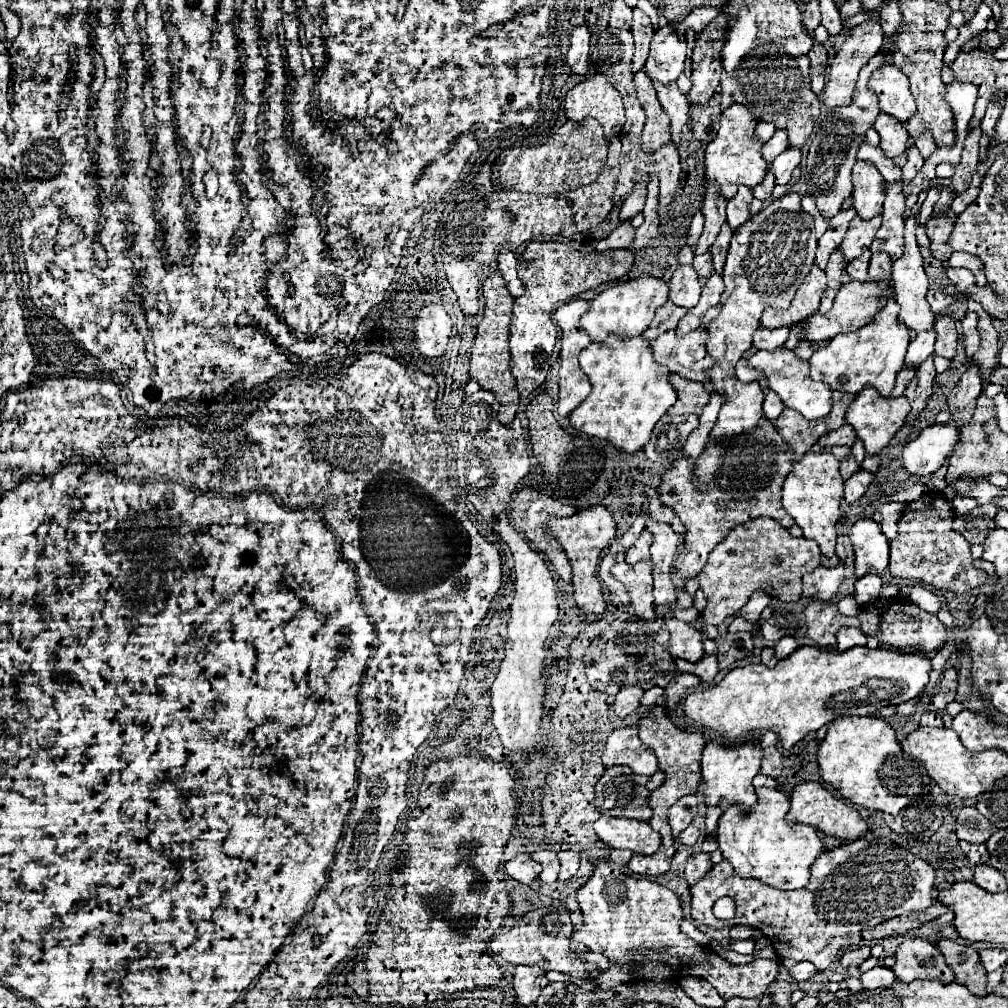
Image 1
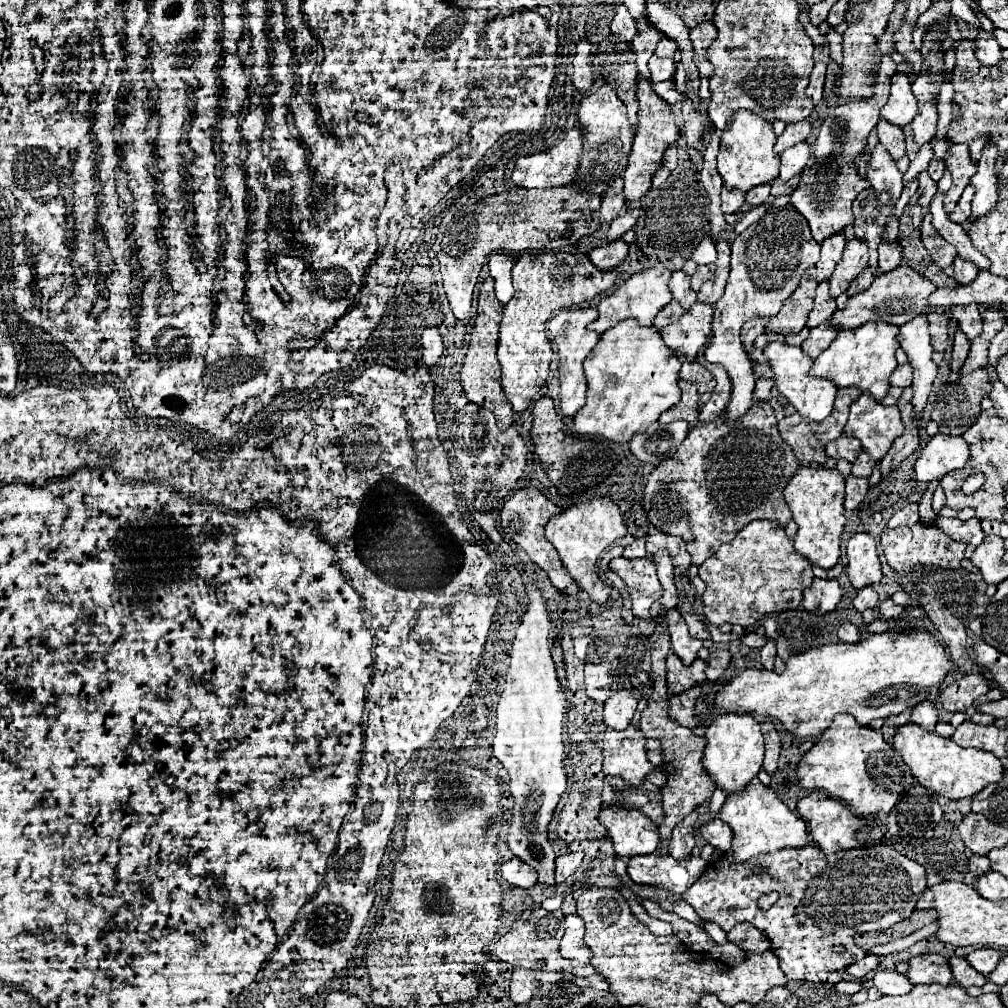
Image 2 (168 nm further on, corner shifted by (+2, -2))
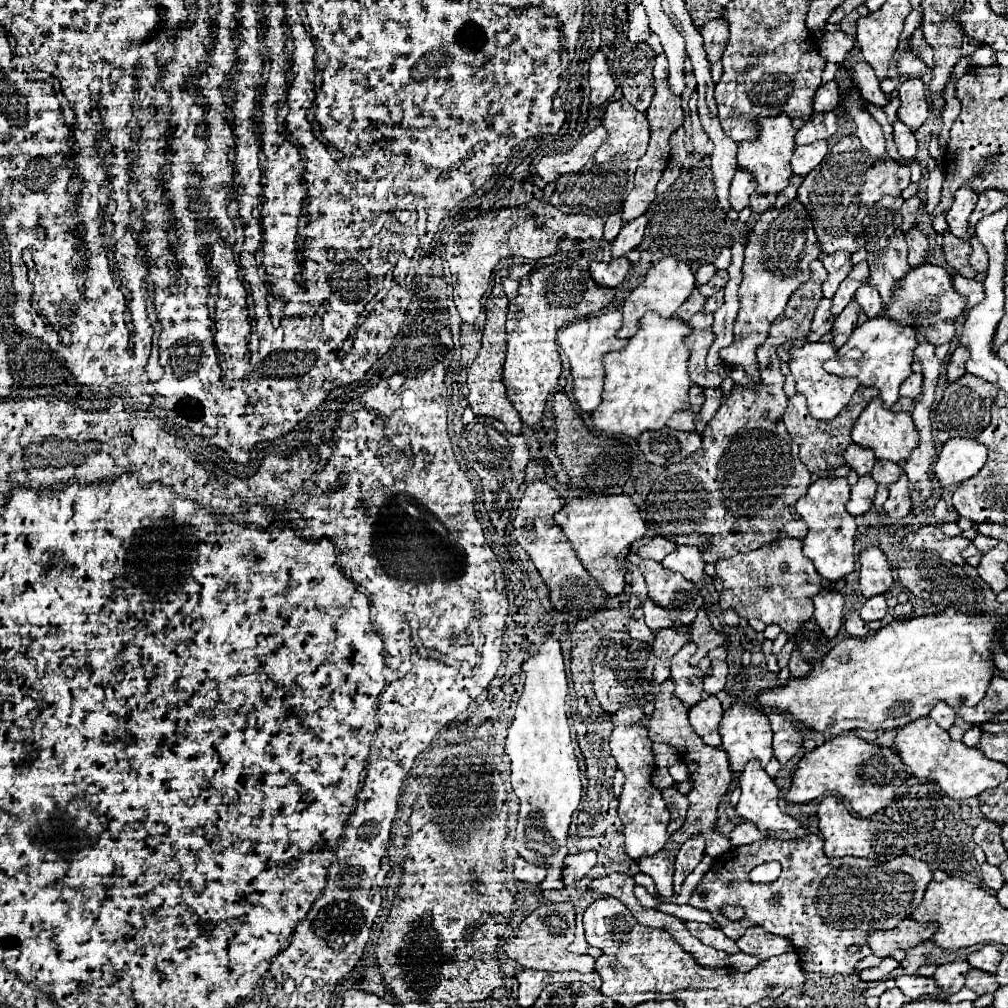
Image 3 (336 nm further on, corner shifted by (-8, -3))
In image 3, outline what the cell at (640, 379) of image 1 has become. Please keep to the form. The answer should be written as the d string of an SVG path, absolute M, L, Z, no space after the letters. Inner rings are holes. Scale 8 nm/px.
M646 313L640 319L640 327L628 345L620 351L612 351L604 355L604 393L602 403L592 411L594 429L602 433L620 433L628 437L640 437L644 431L658 431L666 425L672 413L688 409L688 389L692 385L688 377L688 347L684 345L684 335L688 335L690 327L680 319L662 319L656 313Z

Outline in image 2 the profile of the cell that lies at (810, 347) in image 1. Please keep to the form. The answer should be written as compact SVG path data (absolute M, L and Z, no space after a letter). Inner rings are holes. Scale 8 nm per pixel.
M828 320L822 326L816 326L814 330L810 330L810 336L802 344L802 348L806 348L812 358L818 358L832 344L836 334L838 334L838 326L834 326L834 322Z

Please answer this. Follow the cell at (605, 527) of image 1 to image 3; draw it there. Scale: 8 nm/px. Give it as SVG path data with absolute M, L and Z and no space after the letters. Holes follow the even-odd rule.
M610 495L592 501L574 499L554 515L554 521L564 531L580 563L598 581L598 585L608 595L622 593L626 583L624 583L624 571L620 569L620 561L616 559L616 555L624 547L642 539L646 533L646 523L640 519L640 511L634 505L634 501L628 495Z

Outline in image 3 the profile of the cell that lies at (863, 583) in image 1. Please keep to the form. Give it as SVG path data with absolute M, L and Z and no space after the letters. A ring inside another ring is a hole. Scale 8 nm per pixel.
M874 595L874 597L870 597L870 599L864 603L864 607L860 609L860 615L862 615L862 619L864 619L866 623L870 623L870 621L880 621L880 619L886 615L886 609L888 609L888 605L886 605L884 595Z

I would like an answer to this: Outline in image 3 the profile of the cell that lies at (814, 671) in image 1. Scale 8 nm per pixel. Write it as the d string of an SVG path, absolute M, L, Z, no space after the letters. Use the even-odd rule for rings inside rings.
M954 609L942 613L914 617L908 621L892 621L880 627L872 637L846 637L830 649L830 653L806 675L790 677L786 685L764 689L758 693L756 701L764 709L776 709L778 713L788 713L796 721L804 723L808 729L822 733L826 739L842 735L852 729L898 729L920 717L926 717L938 701L950 707L976 705L992 679L992 643L996 641L998 617L990 613L964 615Z

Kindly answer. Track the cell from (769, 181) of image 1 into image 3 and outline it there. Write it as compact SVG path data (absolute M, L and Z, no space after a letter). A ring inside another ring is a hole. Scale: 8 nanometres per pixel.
M754 193L750 197L750 207L754 213L762 213L764 209L770 209L774 207L776 203L776 195L764 195L764 193Z

